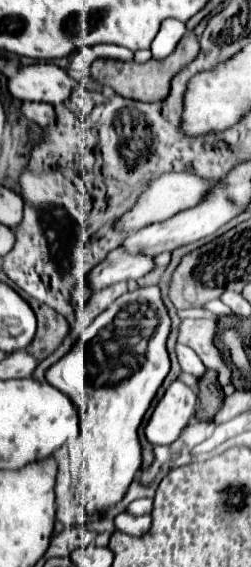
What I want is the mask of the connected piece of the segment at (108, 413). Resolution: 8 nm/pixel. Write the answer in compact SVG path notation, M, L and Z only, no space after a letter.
M157 286L127 292L85 330L91 338L79 338L73 350L45 372L47 382L69 396L79 414L83 468L77 492L89 514L117 504L141 468L137 428L171 368L165 348L169 326Z

